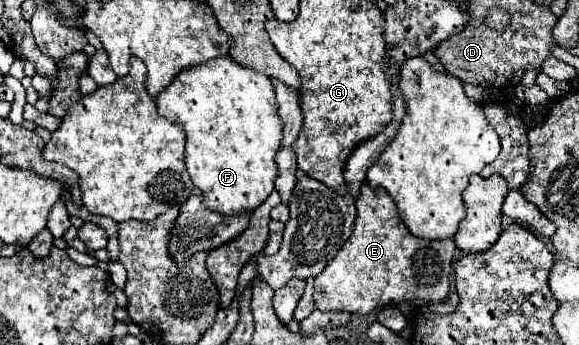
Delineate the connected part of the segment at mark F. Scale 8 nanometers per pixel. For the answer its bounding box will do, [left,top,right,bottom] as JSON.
[155,56,281,216]

